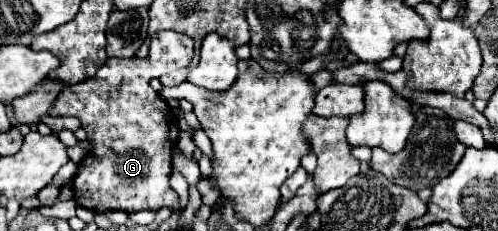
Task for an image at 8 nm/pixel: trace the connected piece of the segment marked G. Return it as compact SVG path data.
M157 31L151 39L147 59L123 59L125 79L121 85L105 89L107 81L87 79L77 85L65 87L49 109L51 117L77 117L81 127L87 131L91 149L79 163L73 177L71 189L73 199L81 207L105 207L91 211L113 211L113 209L135 209L135 211L157 211L168 206L180 213L179 195L169 187L173 171L171 151L179 137L179 121L173 109L159 93L149 85L151 79L161 77L173 67L183 69L193 59L193 41L177 31Z

